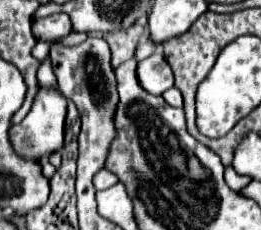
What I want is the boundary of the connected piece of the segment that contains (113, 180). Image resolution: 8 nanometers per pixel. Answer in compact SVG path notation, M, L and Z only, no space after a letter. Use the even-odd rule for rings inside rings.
M107 170L97 172L97 176L95 176L95 188L99 188L99 190L105 190L105 188L117 184L117 182L119 182L119 178L113 172L107 172Z

